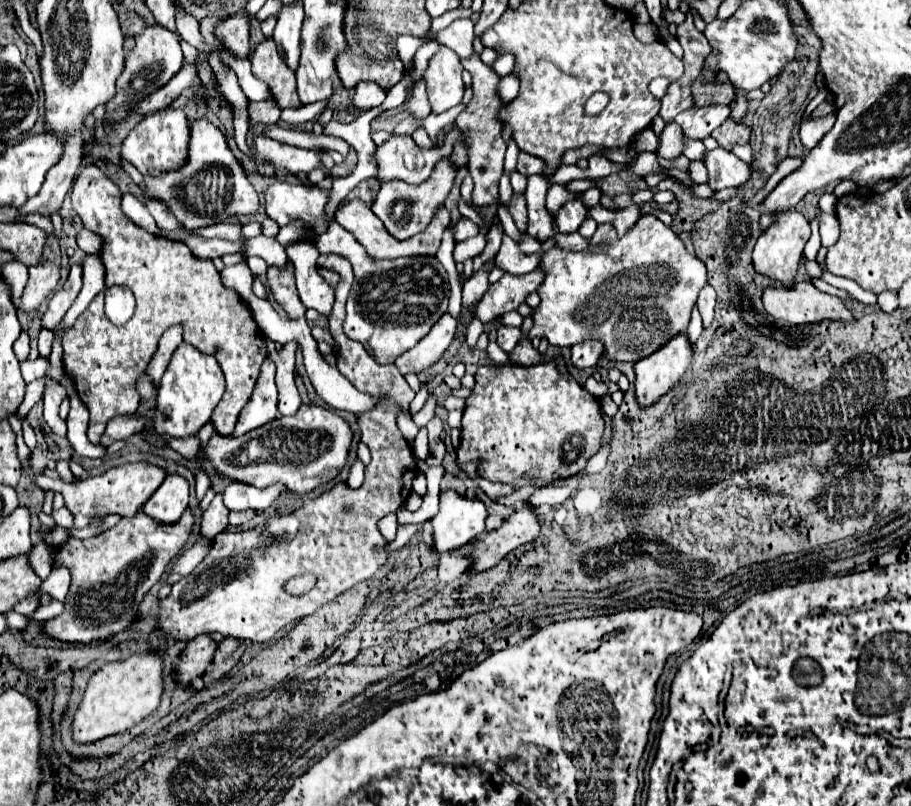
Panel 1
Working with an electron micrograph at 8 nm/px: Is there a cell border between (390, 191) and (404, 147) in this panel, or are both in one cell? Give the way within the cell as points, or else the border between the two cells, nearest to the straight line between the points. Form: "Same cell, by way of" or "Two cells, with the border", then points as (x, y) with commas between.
Two cells, with the border (380, 183), (397, 179), (404, 180), (409, 184), (420, 184), (429, 178), (435, 164), (443, 156), (450, 156)

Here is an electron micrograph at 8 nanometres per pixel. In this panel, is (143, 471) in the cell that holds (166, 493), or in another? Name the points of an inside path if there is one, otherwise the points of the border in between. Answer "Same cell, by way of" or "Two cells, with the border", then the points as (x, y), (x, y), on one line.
Two cells, with the border (142, 510), (145, 502), (153, 497), (155, 490), (163, 484), (164, 479), (168, 475)

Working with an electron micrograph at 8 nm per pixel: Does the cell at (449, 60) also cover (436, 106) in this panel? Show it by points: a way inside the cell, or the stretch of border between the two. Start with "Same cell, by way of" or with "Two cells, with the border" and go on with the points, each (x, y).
Same cell, by way of (446, 98)

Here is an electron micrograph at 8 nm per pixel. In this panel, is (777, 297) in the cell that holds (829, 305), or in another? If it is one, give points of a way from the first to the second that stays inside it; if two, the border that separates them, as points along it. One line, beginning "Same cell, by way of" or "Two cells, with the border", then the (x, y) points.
Same cell, by way of (803, 295)

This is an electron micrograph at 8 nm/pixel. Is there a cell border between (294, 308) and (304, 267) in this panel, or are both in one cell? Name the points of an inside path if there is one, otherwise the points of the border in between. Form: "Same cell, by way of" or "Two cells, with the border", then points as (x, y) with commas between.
Two cells, with the border (288, 259), (292, 260), (295, 265), (298, 297), (305, 305), (305, 308), (308, 309)

